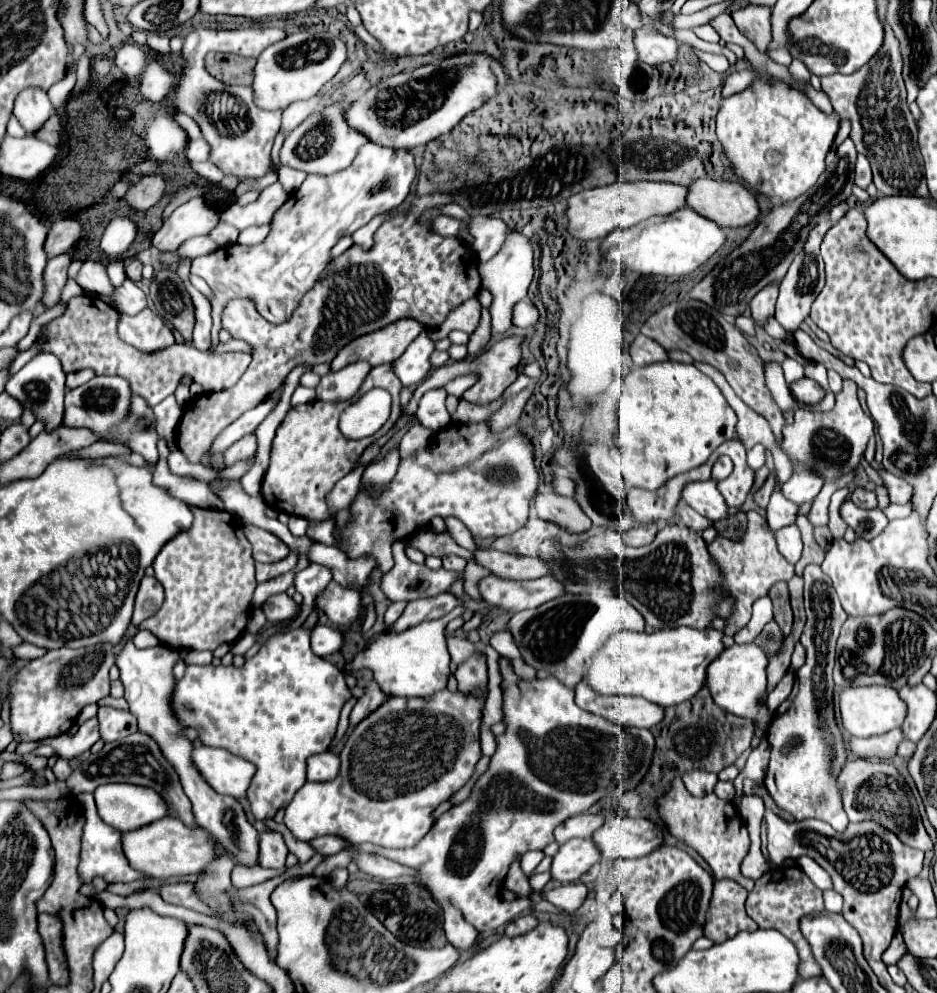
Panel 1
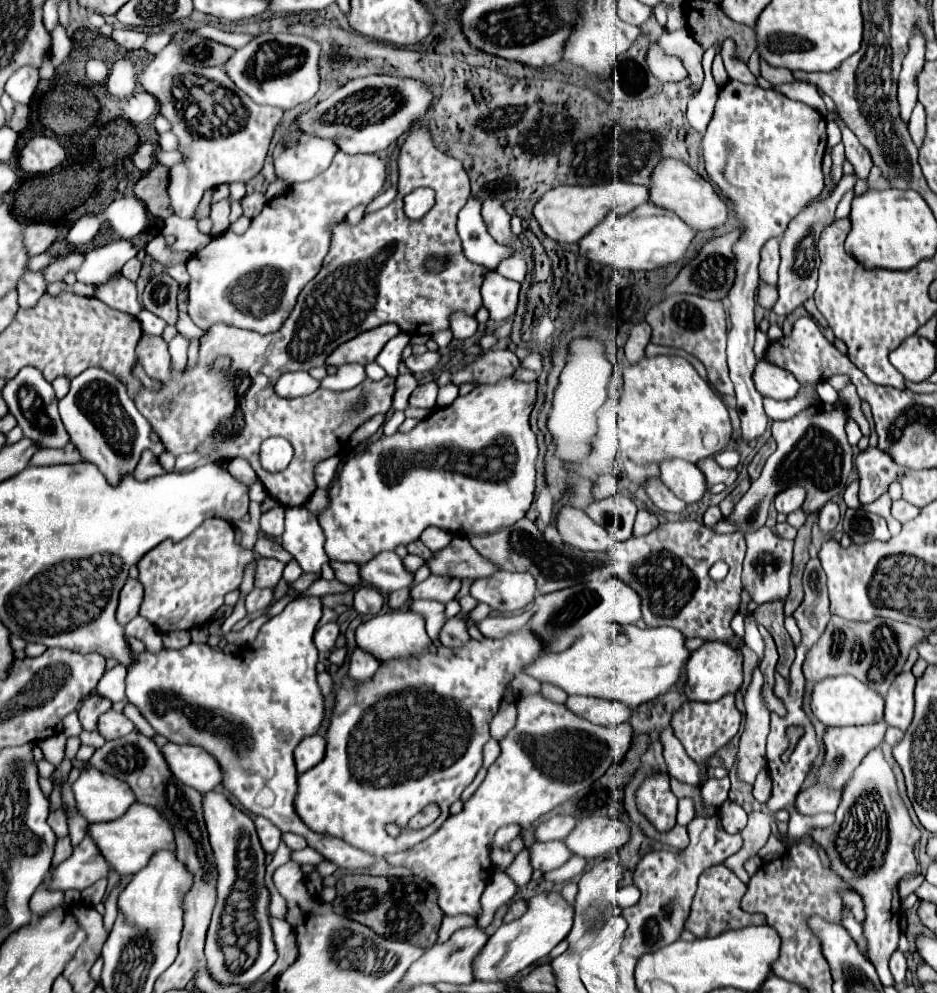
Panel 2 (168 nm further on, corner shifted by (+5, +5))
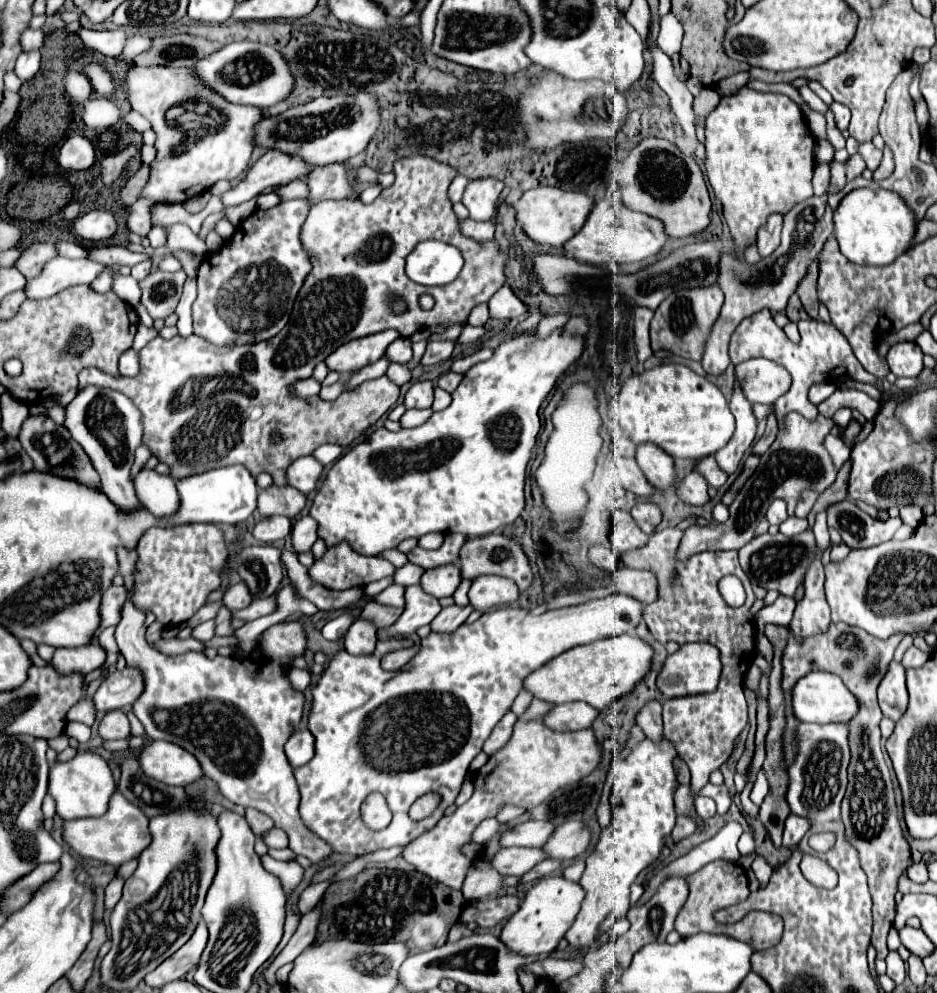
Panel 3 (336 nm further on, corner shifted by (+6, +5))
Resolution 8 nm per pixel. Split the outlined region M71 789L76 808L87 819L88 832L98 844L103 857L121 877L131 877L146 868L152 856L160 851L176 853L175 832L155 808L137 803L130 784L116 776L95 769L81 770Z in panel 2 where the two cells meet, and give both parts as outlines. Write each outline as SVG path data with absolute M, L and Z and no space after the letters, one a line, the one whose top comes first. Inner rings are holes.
M95 769L81 770L71 789L77 810L90 824L121 819L137 803L130 784Z
M135 803L121 819L106 823L88 823L88 832L98 844L103 857L121 877L131 877L146 868L152 856L160 851L176 853L175 832L171 824L160 816L155 808L143 803Z

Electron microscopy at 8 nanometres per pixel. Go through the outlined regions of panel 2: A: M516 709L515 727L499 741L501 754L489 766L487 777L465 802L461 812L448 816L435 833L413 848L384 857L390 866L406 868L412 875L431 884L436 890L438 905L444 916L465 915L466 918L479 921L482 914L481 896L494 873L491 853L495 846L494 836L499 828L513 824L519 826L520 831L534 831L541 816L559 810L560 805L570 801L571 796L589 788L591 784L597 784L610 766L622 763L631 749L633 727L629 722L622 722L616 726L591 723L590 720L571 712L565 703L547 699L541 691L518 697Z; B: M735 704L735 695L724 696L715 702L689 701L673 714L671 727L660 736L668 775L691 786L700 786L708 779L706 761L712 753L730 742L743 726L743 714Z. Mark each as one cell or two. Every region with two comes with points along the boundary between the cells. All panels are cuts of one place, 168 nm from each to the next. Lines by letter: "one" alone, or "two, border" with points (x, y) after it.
A: one
B: two, border (671, 726), (671, 731), (683, 746), (684, 751), (701, 767), (700, 779), (702, 781)

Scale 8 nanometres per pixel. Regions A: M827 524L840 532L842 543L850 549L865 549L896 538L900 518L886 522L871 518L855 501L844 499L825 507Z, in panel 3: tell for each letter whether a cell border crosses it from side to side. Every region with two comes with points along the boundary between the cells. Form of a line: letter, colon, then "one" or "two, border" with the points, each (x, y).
A: one

